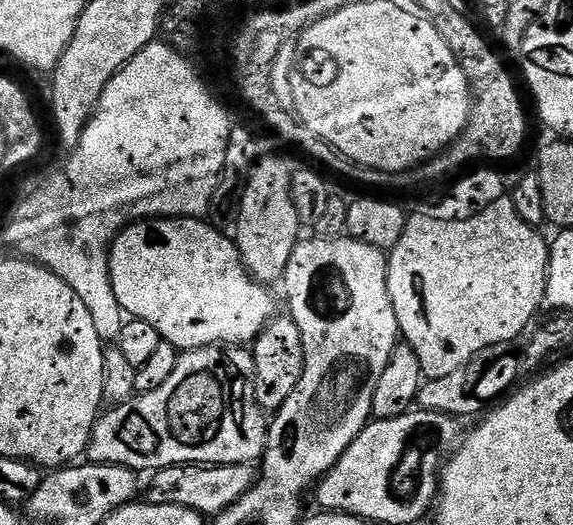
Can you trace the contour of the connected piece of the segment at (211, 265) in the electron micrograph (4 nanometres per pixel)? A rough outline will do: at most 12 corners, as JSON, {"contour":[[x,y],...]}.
{"contour":[[196,217],[110,247],[123,313],[180,351],[275,316],[237,244]]}

